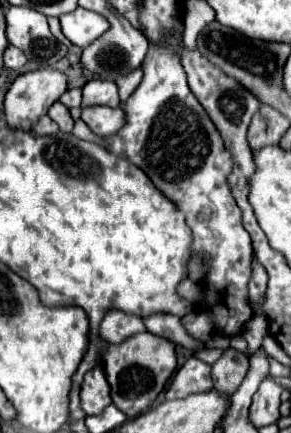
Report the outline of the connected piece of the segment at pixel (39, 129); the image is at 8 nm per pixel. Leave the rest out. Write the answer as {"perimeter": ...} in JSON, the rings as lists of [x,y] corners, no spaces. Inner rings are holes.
{"perimeter":[[[42,116],[42,118],[38,120],[38,124],[34,126],[34,132],[36,132],[38,136],[50,136],[50,134],[56,134],[56,132],[58,132],[58,124],[54,124],[48,116]]]}

